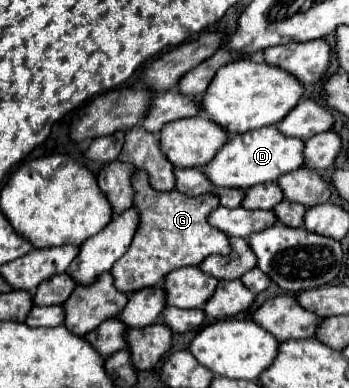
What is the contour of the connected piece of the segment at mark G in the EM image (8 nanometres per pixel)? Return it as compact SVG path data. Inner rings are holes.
M135 171L135 207L141 213L139 229L129 245L127 253L113 265L111 273L115 277L115 287L123 293L135 293L143 287L153 287L179 267L199 265L205 257L219 253L229 255L229 237L211 227L207 217L219 207L219 197L213 193L203 193L197 197L187 197L179 191L161 193L149 185L149 175L145 171Z

